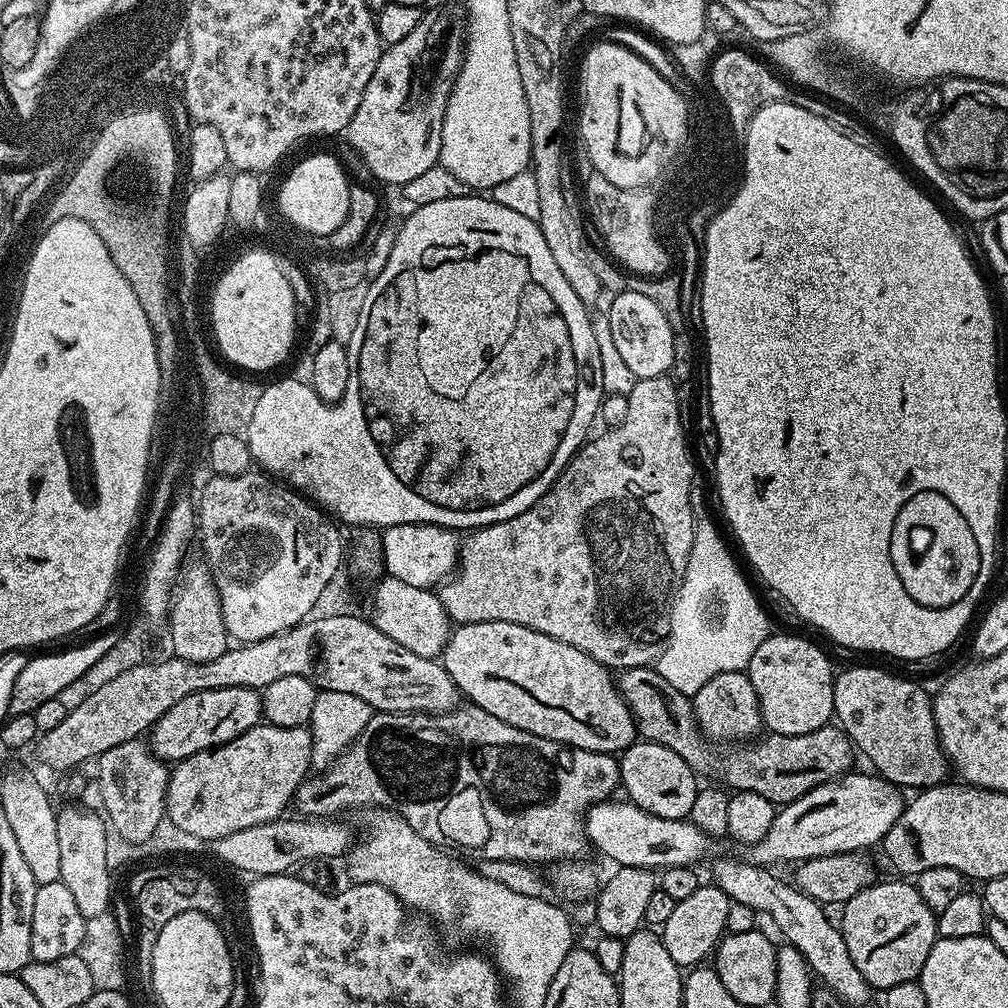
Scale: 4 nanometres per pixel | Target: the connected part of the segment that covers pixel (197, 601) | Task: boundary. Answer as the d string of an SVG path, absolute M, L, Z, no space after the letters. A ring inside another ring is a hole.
M185 563L166 625L168 624L168 636L172 639L171 655L178 660L205 664L214 662L214 658L222 658L222 654L230 647L230 637L226 630L226 622L222 618L220 598L216 595L216 587L212 585L207 563L199 563Z

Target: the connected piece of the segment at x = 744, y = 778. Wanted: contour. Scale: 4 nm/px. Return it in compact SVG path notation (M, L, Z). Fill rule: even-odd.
M655 667L623 669L618 676L618 687L636 720L637 733L647 743L661 744L674 750L674 754L678 754L678 758L682 758L682 762L686 762L686 766L690 766L697 774L712 772L716 768L729 789L762 794L762 798L777 806L802 798L802 794L814 786L836 780L853 767L854 745L843 728L835 723L829 722L818 730L810 730L810 734L768 734L765 740L756 738L748 743L724 746L716 756L717 745L710 742L696 725L691 699L674 690L674 686L670 686L670 682L666 682L666 678L662 678Z

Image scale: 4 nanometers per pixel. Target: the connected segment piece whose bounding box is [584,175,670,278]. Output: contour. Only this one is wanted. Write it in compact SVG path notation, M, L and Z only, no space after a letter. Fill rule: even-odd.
M589 175L584 184L584 204L598 235L608 247L607 255L621 269L638 276L663 276L669 271L670 252L657 247L649 228L652 200L648 196L613 188L613 183Z

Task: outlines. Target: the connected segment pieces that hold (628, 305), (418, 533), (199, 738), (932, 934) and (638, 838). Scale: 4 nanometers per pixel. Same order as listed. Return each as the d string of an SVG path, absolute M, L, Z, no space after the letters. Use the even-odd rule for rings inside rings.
M617 292L611 299L612 305L606 309L606 315L614 336L615 348L622 354L623 361L630 366L637 380L669 375L675 362L676 333L670 330L670 322L666 322L662 310L658 310L657 304L650 302L646 294L637 292Z
M399 524L383 529L380 545L384 550L384 572L398 578L398 582L407 582L410 586L422 586L435 589L456 571L462 540L451 528L442 528L438 524Z
M226 686L218 690L202 690L194 694L186 694L182 702L174 702L162 718L150 729L150 747L154 755L165 762L179 762L198 754L202 750L210 750L238 738L238 734L246 734L254 725L261 723L262 702L260 692L254 688L242 686Z
M892 878L870 885L866 890L854 894L842 905L844 912L838 916L840 933L846 938L846 950L850 950L850 958L854 958L854 966L866 978L866 982L874 990L886 990L890 986L902 986L902 982L919 981L922 966L926 966L926 958L930 958L930 950L935 946L938 933L936 931L937 913L922 902L922 894L915 883L904 878Z
M609 798L602 804L595 804L588 815L584 817L584 830L588 833L588 842L593 849L597 848L604 856L613 860L613 865L621 868L651 868L663 870L674 866L699 865L700 856L708 852L710 838L698 826L694 826L691 820L671 820L670 818L658 818L646 810L642 810L637 804L623 802L615 804L615 799Z

